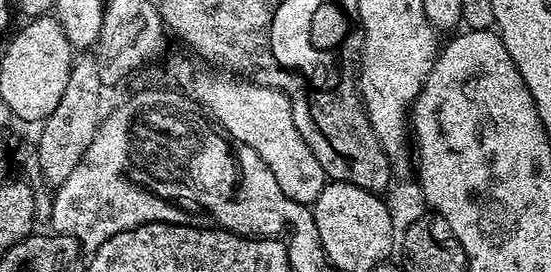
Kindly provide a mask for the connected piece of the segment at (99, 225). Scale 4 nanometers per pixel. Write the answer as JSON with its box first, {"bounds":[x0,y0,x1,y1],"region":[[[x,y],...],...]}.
{"bounds":[50,93,170,253],"region":[[[138,93],[131,94],[128,101],[120,104],[115,111],[105,112],[100,125],[101,134],[92,137],[92,145],[88,145],[80,165],[76,165],[76,169],[72,169],[72,174],[68,176],[68,181],[61,183],[53,192],[54,204],[50,207],[50,223],[54,226],[53,230],[59,235],[75,239],[83,252],[92,253],[100,249],[100,245],[104,245],[108,237],[116,237],[116,233],[124,233],[149,223],[170,223],[170,207],[163,206],[154,198],[150,199],[142,190],[130,187],[130,184],[122,179],[121,171],[125,163],[124,132],[131,128],[126,121],[135,114],[133,105],[138,103],[141,96]]]}

